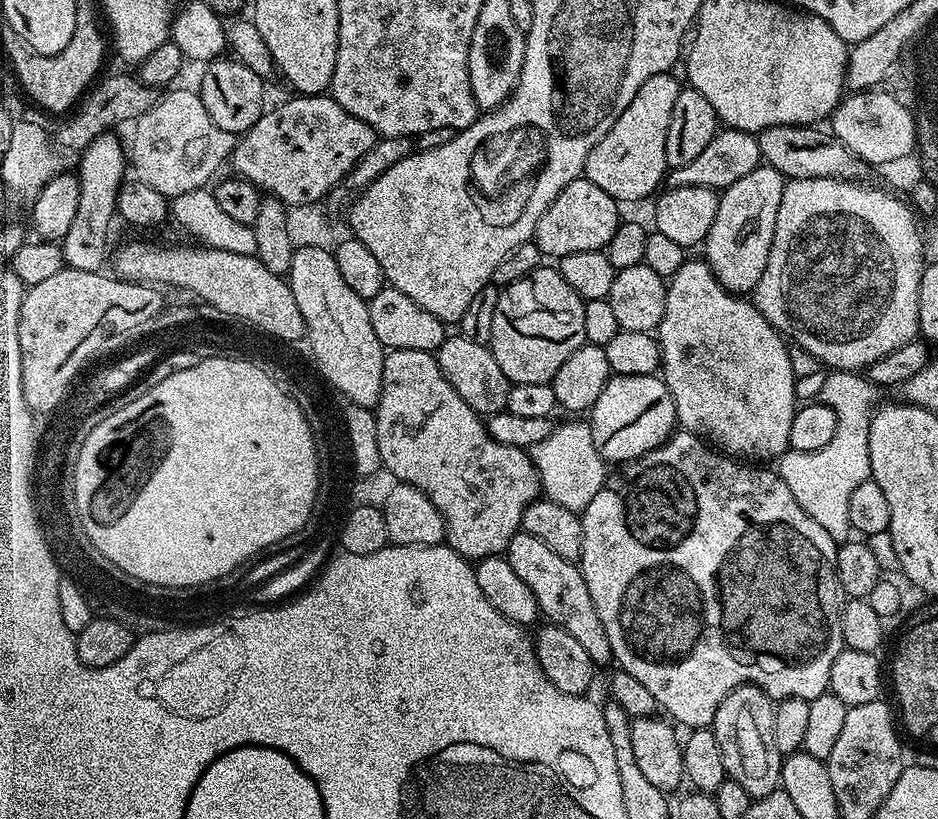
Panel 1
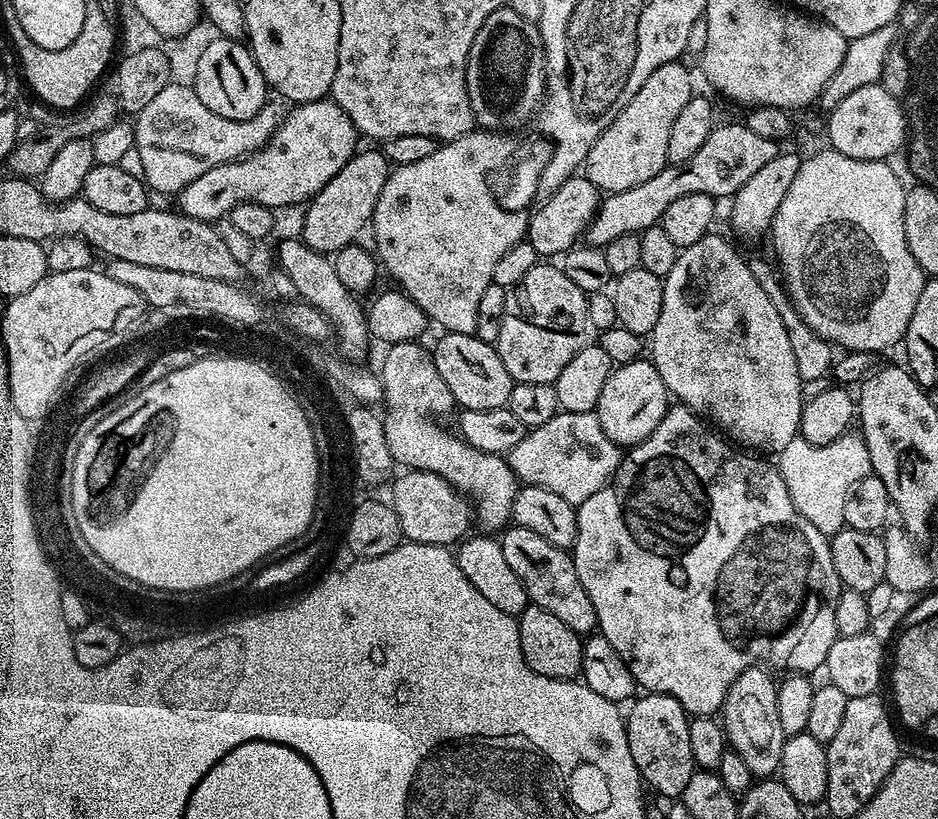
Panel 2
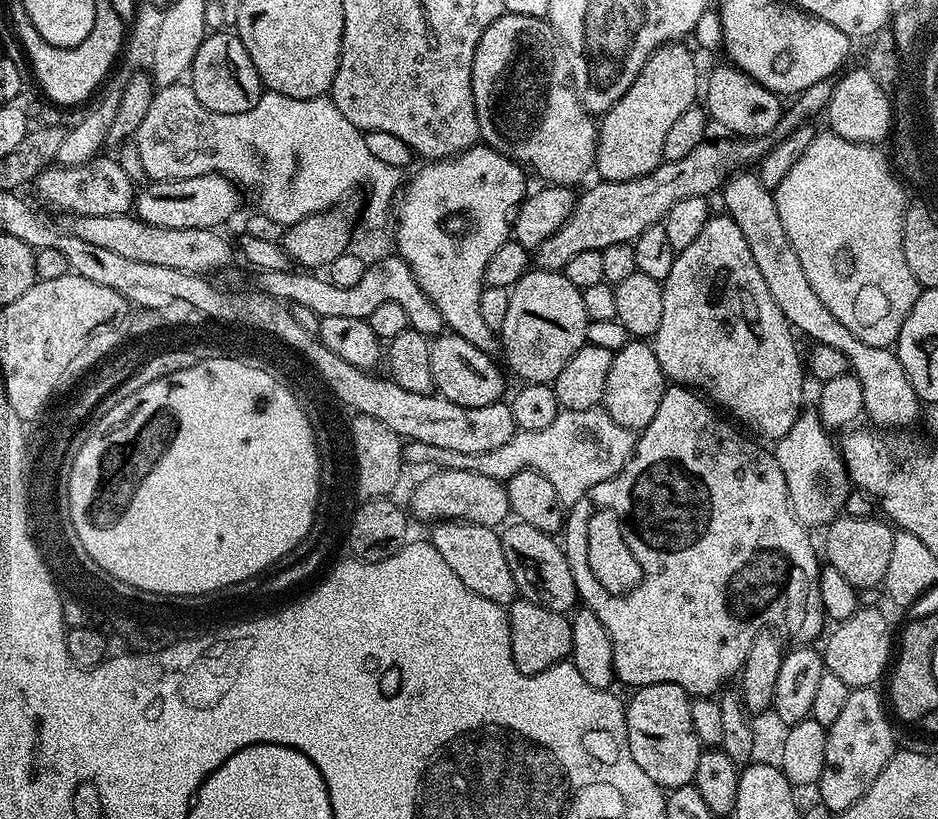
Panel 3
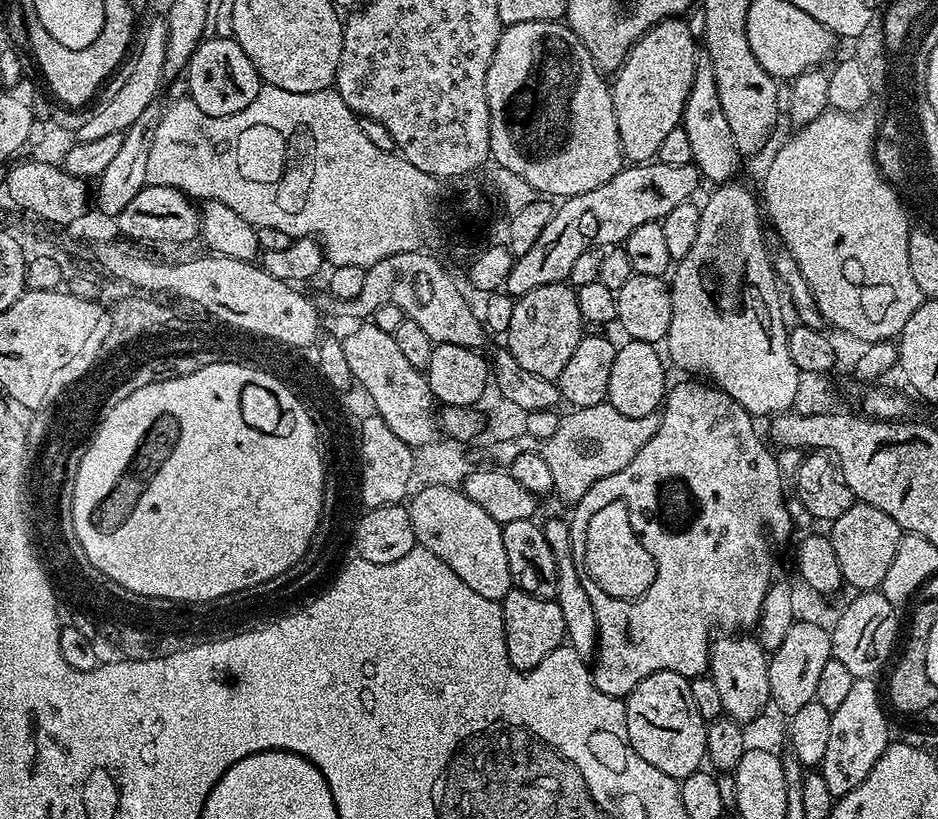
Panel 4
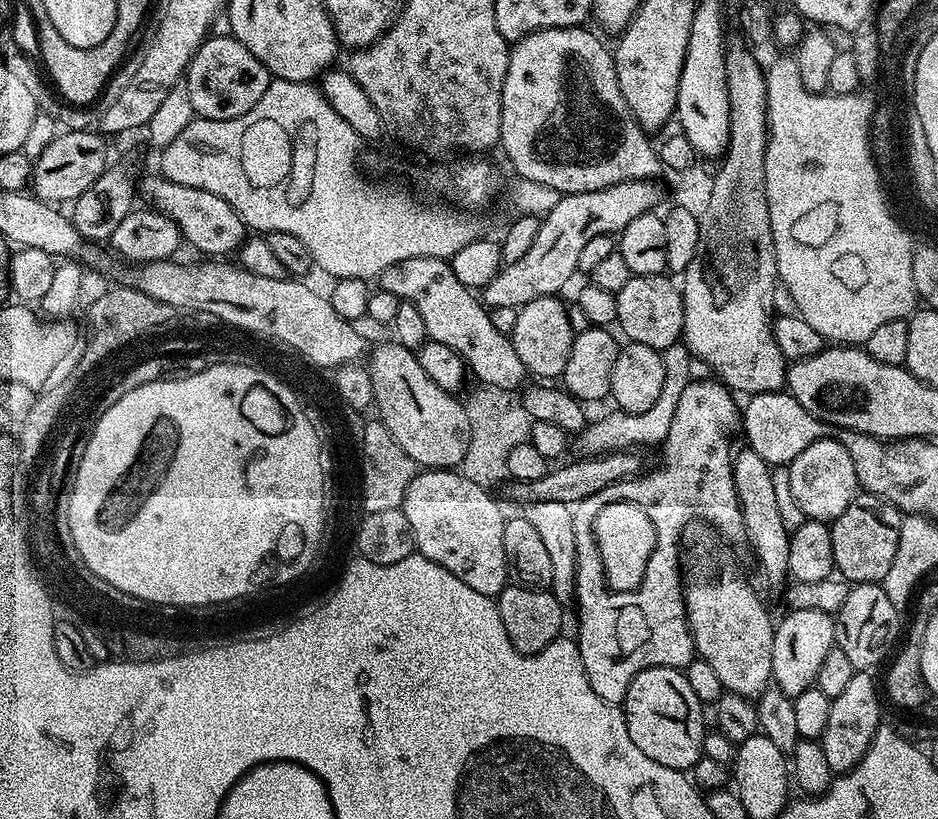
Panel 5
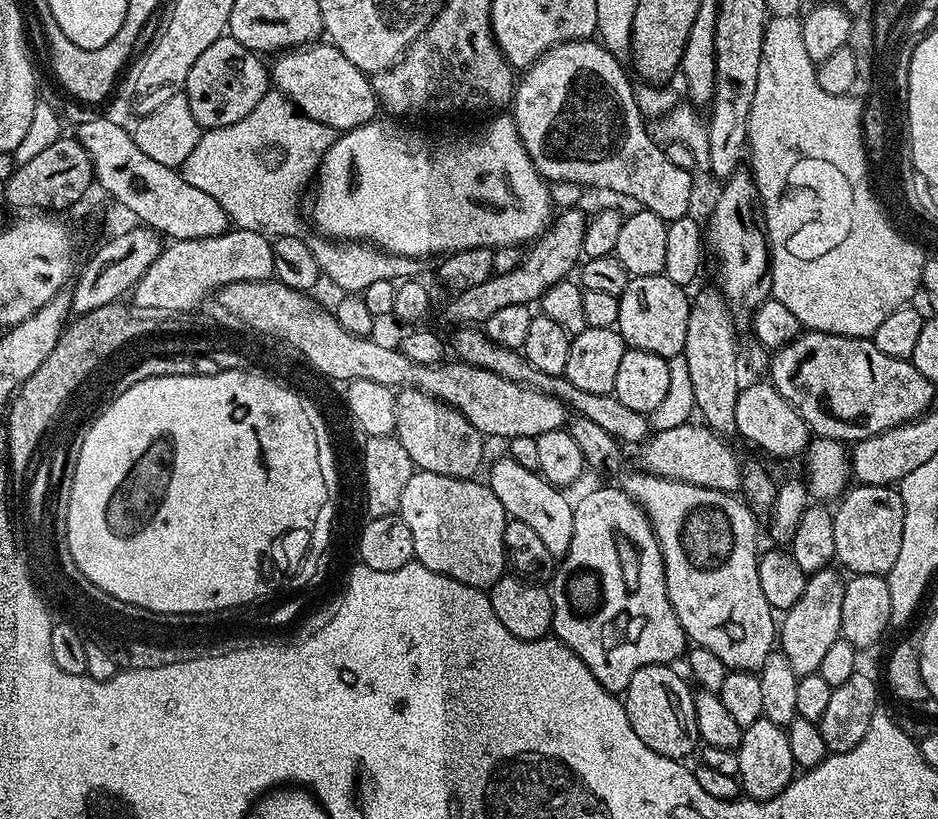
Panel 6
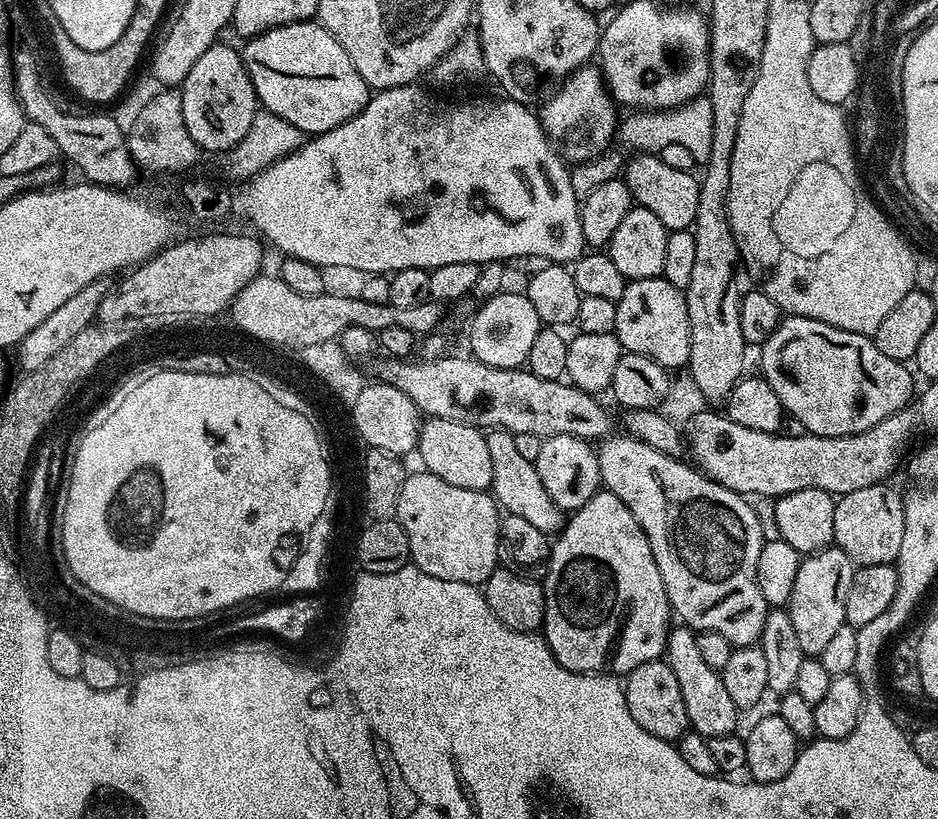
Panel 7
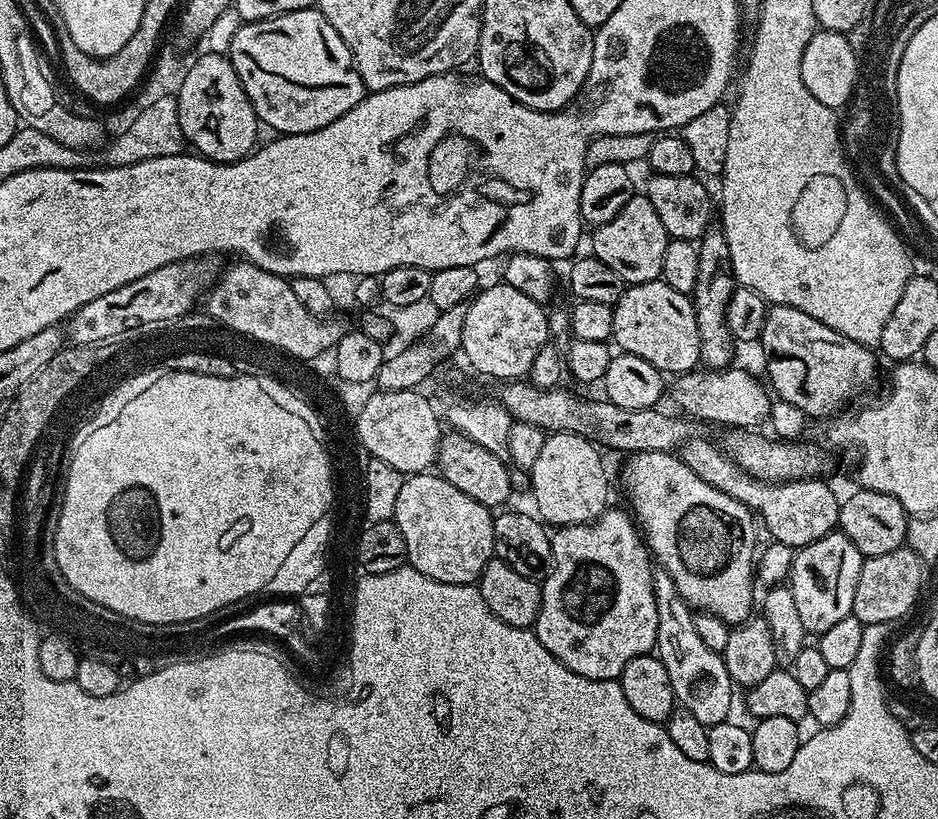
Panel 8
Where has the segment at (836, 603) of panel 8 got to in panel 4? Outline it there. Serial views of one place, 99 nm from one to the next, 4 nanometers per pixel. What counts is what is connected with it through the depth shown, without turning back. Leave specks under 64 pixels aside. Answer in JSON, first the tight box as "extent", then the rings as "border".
{"extent":[768,619,833,718],"border":[[[797,619],[792,623],[790,634],[786,634],[782,646],[778,646],[778,650],[771,653],[768,661],[770,694],[780,713],[791,718],[798,710],[802,710],[802,706],[816,698],[818,673],[831,659],[833,659],[832,633],[827,627],[823,628],[812,620]]]}

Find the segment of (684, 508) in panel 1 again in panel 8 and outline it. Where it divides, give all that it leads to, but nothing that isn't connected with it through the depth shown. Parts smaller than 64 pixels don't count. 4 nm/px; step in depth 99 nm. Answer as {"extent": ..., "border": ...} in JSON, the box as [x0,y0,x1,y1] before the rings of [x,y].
{"extent":[534,506,658,680],"border":[[[615,506],[609,507],[597,520],[590,524],[570,524],[560,526],[551,533],[552,537],[552,568],[542,581],[540,590],[540,613],[534,625],[534,631],[538,642],[562,662],[574,674],[582,674],[591,680],[616,680],[622,674],[626,662],[630,658],[649,655],[656,647],[656,635],[658,634],[658,609],[655,606],[654,586],[652,585],[652,575],[654,571],[654,560],[650,555],[645,537],[638,527],[637,521],[631,515],[629,517],[624,512],[619,512]]]}

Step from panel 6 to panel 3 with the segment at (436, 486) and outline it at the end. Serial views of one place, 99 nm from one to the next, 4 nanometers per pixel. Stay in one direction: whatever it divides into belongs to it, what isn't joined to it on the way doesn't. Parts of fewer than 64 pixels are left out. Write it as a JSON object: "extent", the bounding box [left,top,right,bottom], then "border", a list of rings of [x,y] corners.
{"extent":[430,520,517,605],"border":[[[442,520],[431,525],[432,540],[430,547],[442,554],[442,562],[462,578],[462,583],[474,594],[482,594],[482,598],[490,598],[495,604],[509,605],[517,599],[514,574],[510,574],[510,566],[506,562],[506,554],[502,554],[500,532],[495,528],[487,528],[474,524],[470,520]]]}

